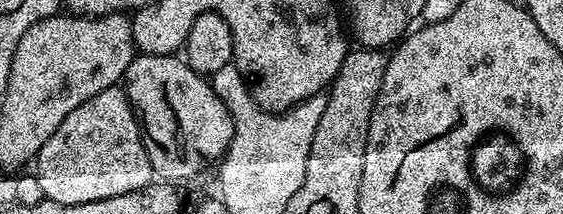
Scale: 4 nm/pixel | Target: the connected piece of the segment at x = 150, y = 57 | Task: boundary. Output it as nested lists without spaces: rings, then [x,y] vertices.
[[[136,53],[125,75],[125,89],[131,108],[135,111],[135,119],[139,121],[139,128],[143,132],[145,152],[149,156],[151,173],[156,179],[182,183],[182,178],[193,177],[210,162],[218,163],[227,153],[234,132],[230,112],[221,97],[217,96],[212,83],[192,66],[188,66],[182,57]]]

